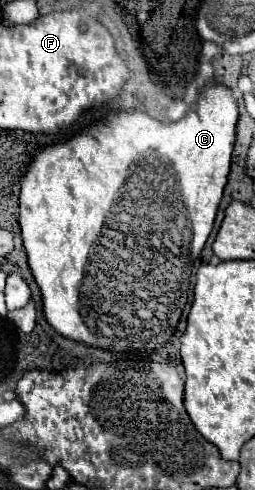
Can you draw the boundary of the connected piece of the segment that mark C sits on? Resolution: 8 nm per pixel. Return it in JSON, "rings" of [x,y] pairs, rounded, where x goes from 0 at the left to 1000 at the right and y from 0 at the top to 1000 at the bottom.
{"rings":[[[827,169],[788,182],[780,202],[765,214],[749,214],[741,231],[686,251],[624,251],[553,227],[420,231],[404,247],[380,247],[349,263],[278,280],[271,288],[224,292],[208,300],[176,300],[169,308],[137,316],[129,337],[114,341],[82,373],[75,459],[82,459],[82,484],[90,484],[90,500],[106,516],[106,537],[169,606],[169,643],[208,676],[224,676],[255,692],[278,692],[278,696],[302,696],[349,708],[380,708],[380,712],[427,712],[427,716],[584,716],[592,704],[663,700],[663,692],[678,688],[702,663],[710,639],[733,622],[757,533],[773,533],[835,467],[843,435],[875,402],[875,382],[890,373],[906,308],[914,308],[914,288],[922,288],[929,235],[937,231],[929,231],[929,214],[922,214],[906,186],[867,169]]]}

